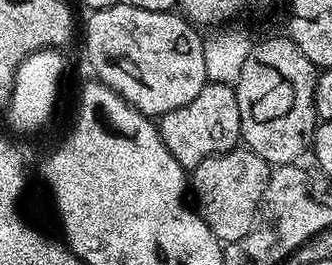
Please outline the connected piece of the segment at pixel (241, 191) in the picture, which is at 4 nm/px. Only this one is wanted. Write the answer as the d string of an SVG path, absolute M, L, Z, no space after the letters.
M238 146L229 152L203 158L191 170L191 196L197 199L196 211L200 212L207 226L222 245L243 238L259 219L259 209L269 181L271 166L250 148Z

